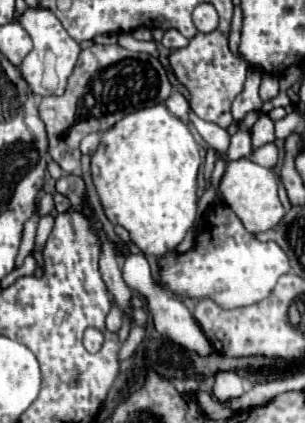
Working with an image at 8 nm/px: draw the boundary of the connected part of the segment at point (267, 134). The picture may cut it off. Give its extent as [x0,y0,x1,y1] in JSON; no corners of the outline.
[252,114,274,150]

